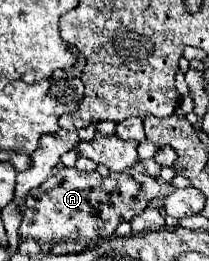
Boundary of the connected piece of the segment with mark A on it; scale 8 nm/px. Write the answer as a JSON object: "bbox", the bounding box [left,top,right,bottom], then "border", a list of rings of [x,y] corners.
{"bbox":[20,168,158,242],"border":[[[62,168],[56,176],[50,176],[44,184],[30,192],[20,224],[20,236],[34,238],[38,242],[110,238],[120,220],[130,222],[132,216],[142,214],[148,202],[158,194],[158,180],[140,168],[112,172],[110,176]]]}

